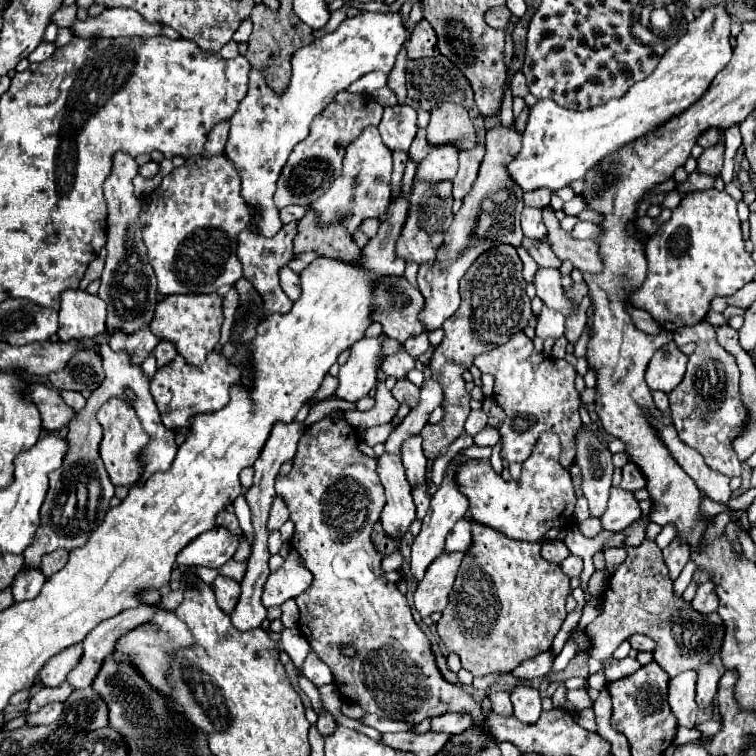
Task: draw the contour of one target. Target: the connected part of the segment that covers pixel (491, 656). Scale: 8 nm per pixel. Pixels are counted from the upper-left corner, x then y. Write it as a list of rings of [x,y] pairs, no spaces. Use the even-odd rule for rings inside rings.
[[[471,521],[471,527],[473,543],[461,563],[443,617],[437,621],[437,635],[449,653],[459,655],[461,667],[473,677],[485,677],[489,673],[503,675],[511,673],[525,659],[551,649],[551,643],[567,617],[565,599],[569,595],[569,577],[559,565],[541,557],[541,543],[513,541],[475,521]]]

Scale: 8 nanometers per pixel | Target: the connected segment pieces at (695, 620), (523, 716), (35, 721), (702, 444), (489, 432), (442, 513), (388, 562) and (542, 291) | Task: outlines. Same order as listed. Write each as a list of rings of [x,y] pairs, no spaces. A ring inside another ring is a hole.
[[[645,541],[639,547],[627,547],[625,563],[621,563],[619,569],[609,577],[603,611],[587,627],[587,633],[593,643],[589,655],[601,663],[611,659],[611,653],[627,639],[627,635],[649,635],[657,643],[653,653],[655,663],[669,677],[675,677],[691,667],[709,663],[721,649],[725,627],[717,613],[703,617],[681,597],[673,595],[673,581],[667,575],[661,549],[655,543]]]
[[[515,687],[511,693],[511,703],[515,707],[515,717],[521,723],[537,723],[539,715],[541,715],[541,697],[537,689],[531,687]]]
[[[49,703],[49,705],[41,707],[37,713],[27,715],[25,725],[29,725],[29,727],[31,725],[49,725],[61,715],[61,711],[63,711],[63,703]]]
[[[707,321],[677,329],[675,341],[677,343],[693,341],[697,345],[693,355],[689,357],[687,373],[683,381],[669,395],[671,417],[679,433],[679,439],[689,447],[693,447],[695,451],[699,451],[711,469],[721,471],[727,477],[739,477],[743,467],[733,451],[733,439],[745,433],[747,415],[749,415],[739,395],[739,375],[741,375],[739,367],[733,355],[729,355],[717,343],[715,327],[709,325]]]
[[[489,425],[485,427],[483,433],[475,435],[475,445],[479,445],[479,447],[495,447],[497,441],[499,441],[499,433],[495,427],[489,427]]]
[[[455,463],[449,465],[443,483],[439,485],[437,493],[431,499],[431,507],[429,507],[425,519],[423,519],[421,533],[415,537],[415,541],[411,545],[411,575],[413,575],[415,581],[421,581],[427,567],[435,561],[435,557],[439,557],[445,551],[445,537],[449,535],[449,531],[457,523],[457,519],[461,519],[467,513],[469,501],[467,501],[467,497],[463,493],[459,493],[459,487],[457,487],[457,483],[453,479],[453,473],[455,473]]]
[[[393,551],[391,555],[385,557],[385,561],[383,561],[383,571],[397,571],[397,569],[401,567],[401,563],[403,563],[401,551]]]
[[[537,269],[533,277],[533,285],[537,291],[537,297],[551,309],[561,311],[565,317],[571,315],[577,305],[573,305],[565,295],[563,295],[563,285],[561,285],[561,273],[559,269]]]

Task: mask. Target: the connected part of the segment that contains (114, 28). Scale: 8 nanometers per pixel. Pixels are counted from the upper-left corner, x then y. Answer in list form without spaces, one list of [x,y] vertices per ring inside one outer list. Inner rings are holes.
[[[105,9],[97,17],[75,21],[71,27],[75,37],[155,37],[161,33],[161,23],[145,23],[133,9]]]

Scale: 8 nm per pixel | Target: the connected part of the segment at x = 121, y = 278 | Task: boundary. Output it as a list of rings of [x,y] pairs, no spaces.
[[[117,153],[113,159],[113,169],[103,183],[103,195],[107,201],[107,259],[97,295],[107,303],[107,331],[125,331],[125,335],[131,335],[133,331],[149,325],[149,321],[155,317],[157,305],[157,281],[147,259],[145,243],[141,239],[141,207],[131,183],[135,175],[135,159],[131,155]]]

